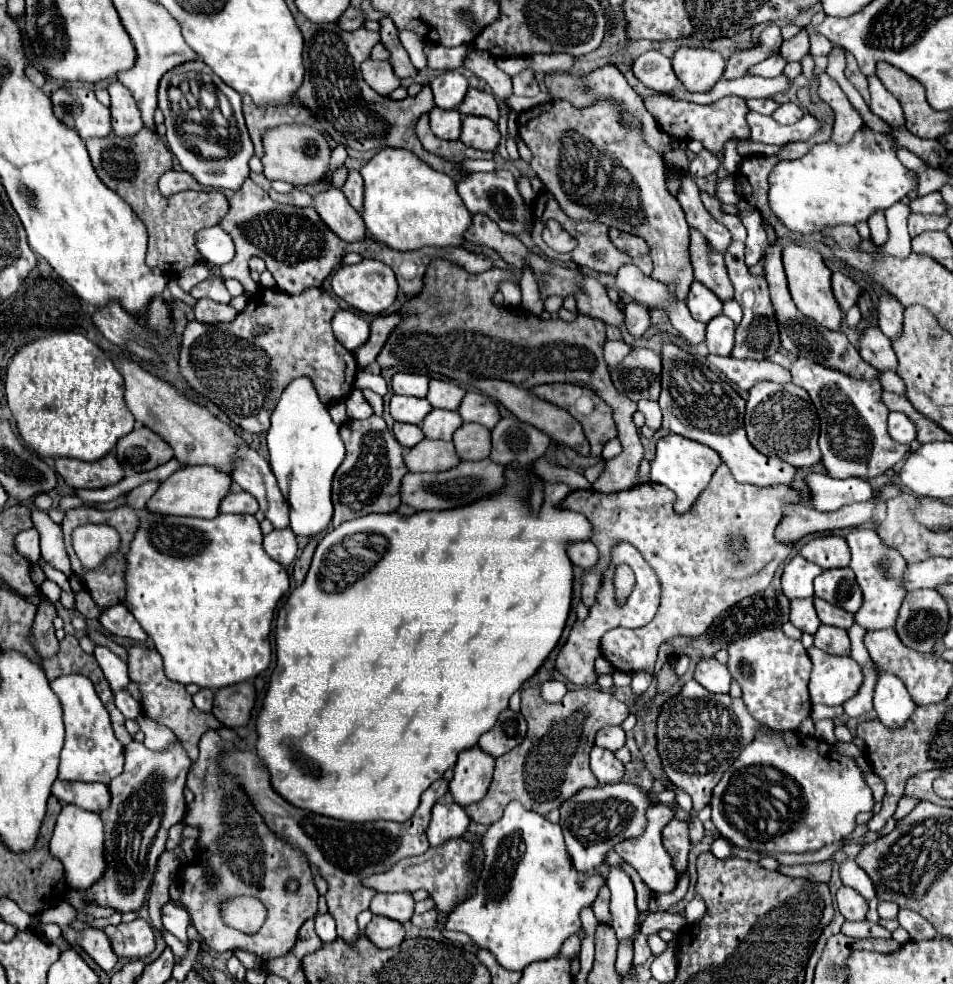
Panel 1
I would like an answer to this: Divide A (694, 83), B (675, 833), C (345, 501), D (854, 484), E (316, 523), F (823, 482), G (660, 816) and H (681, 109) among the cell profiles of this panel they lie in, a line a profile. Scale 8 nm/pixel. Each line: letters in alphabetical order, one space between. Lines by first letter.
A
B
C
D F
E
G
H

